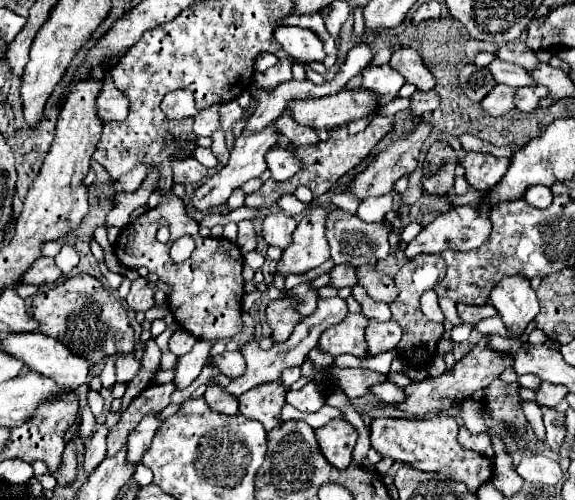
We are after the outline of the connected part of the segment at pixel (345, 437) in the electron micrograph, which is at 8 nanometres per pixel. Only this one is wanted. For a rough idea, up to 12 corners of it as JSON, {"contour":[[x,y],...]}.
{"contour":[[341,419],[315,431],[321,453],[337,469],[349,467],[357,431]]}

